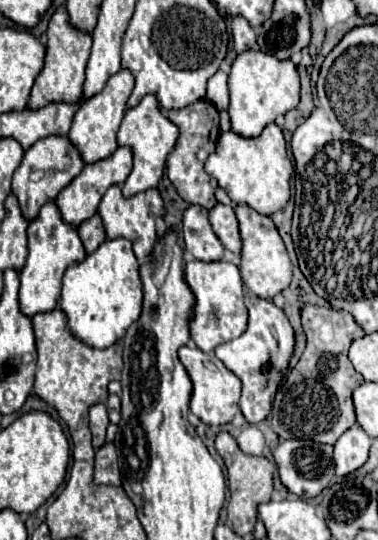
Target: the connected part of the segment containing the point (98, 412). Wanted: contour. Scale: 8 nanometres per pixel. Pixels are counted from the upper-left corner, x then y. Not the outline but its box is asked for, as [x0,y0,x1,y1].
[90,403,108,447]

